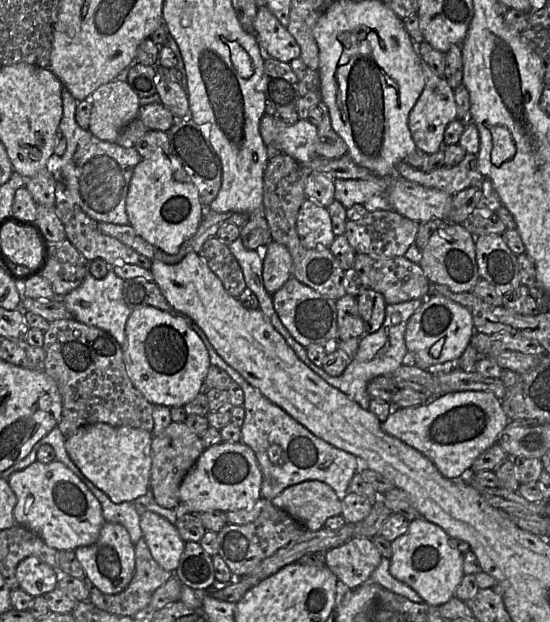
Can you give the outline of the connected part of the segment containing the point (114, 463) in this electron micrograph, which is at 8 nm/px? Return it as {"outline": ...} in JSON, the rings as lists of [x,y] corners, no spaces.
{"outline":[[[95,423],[80,427],[66,438],[71,460],[113,503],[132,502],[150,489],[152,432],[126,426]]]}

